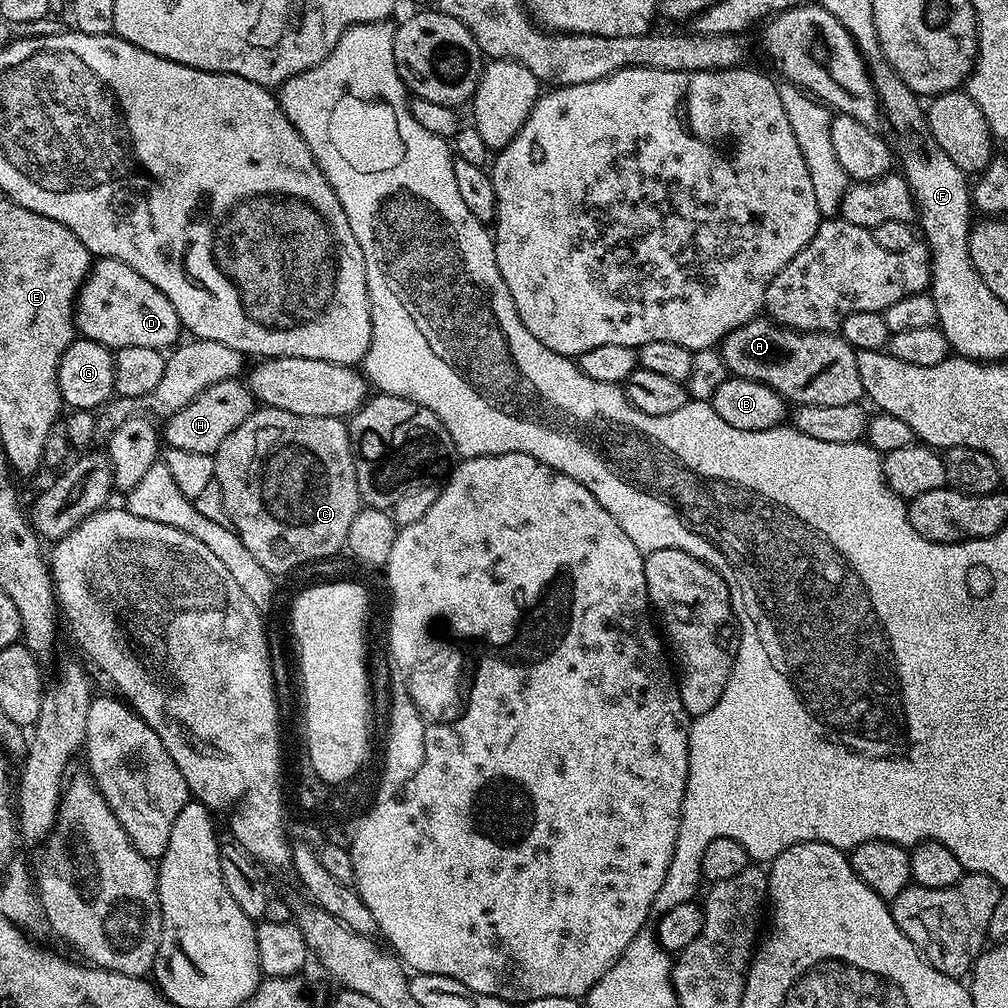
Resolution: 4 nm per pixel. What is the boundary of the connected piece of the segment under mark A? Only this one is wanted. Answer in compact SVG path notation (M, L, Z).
M757 318L724 337L718 351L731 375L762 382L796 406L850 406L865 399L862 378L858 374L857 351L836 332L795 332L793 328L783 328L771 318Z

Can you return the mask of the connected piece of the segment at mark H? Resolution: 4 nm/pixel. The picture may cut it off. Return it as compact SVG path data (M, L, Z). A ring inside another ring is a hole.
M236 378L214 382L214 386L202 390L202 394L194 398L194 402L186 402L182 410L163 421L163 443L174 450L191 450L194 454L212 456L218 450L218 446L222 446L226 434L234 434L234 430L238 430L238 426L246 422L252 411L254 397L249 392L247 383Z

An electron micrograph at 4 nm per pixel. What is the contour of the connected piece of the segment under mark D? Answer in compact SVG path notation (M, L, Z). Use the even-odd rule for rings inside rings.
M100 258L93 263L76 298L74 323L83 339L105 344L113 350L126 346L168 350L182 336L178 310L170 306L170 298L158 286L146 282L142 274L130 270L126 262L114 258Z

